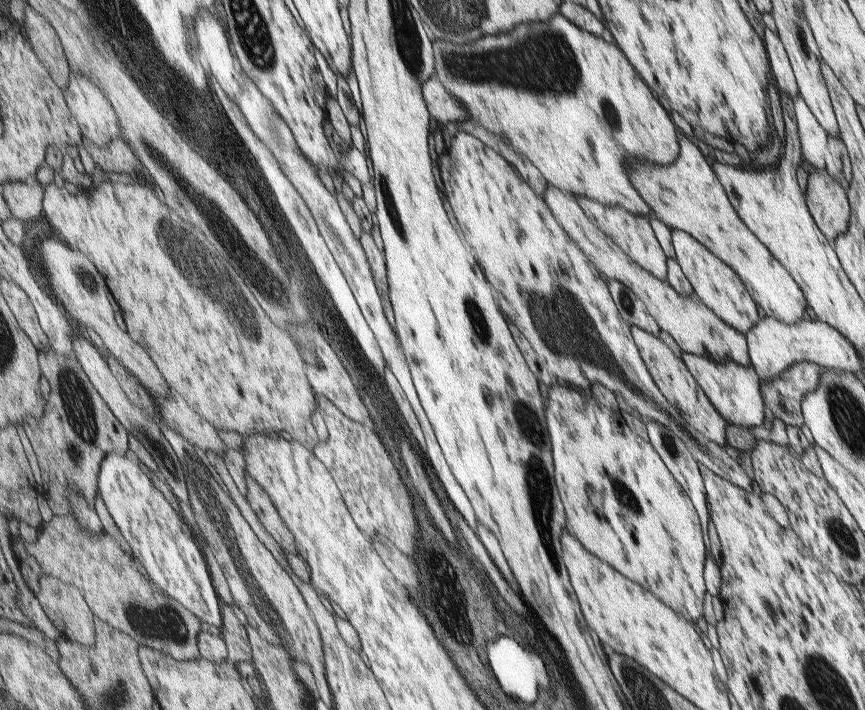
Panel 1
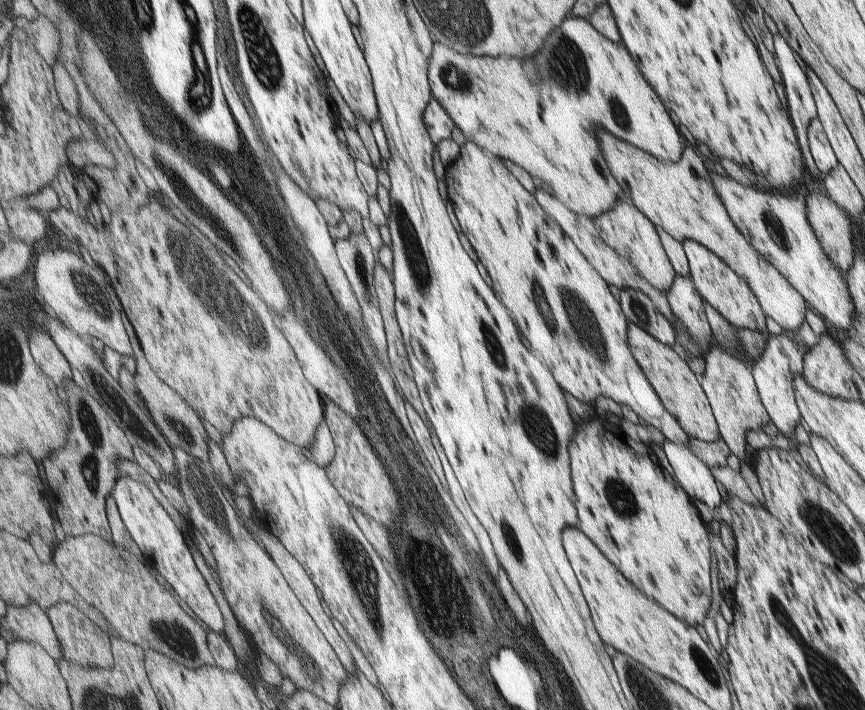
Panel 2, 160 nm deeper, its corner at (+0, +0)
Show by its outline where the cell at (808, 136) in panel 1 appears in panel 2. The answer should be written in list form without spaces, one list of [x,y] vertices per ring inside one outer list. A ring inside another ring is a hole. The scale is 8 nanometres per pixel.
[[[817,117],[810,120],[806,137],[808,138],[808,150],[816,169],[821,174],[827,174],[838,165],[838,162]]]

